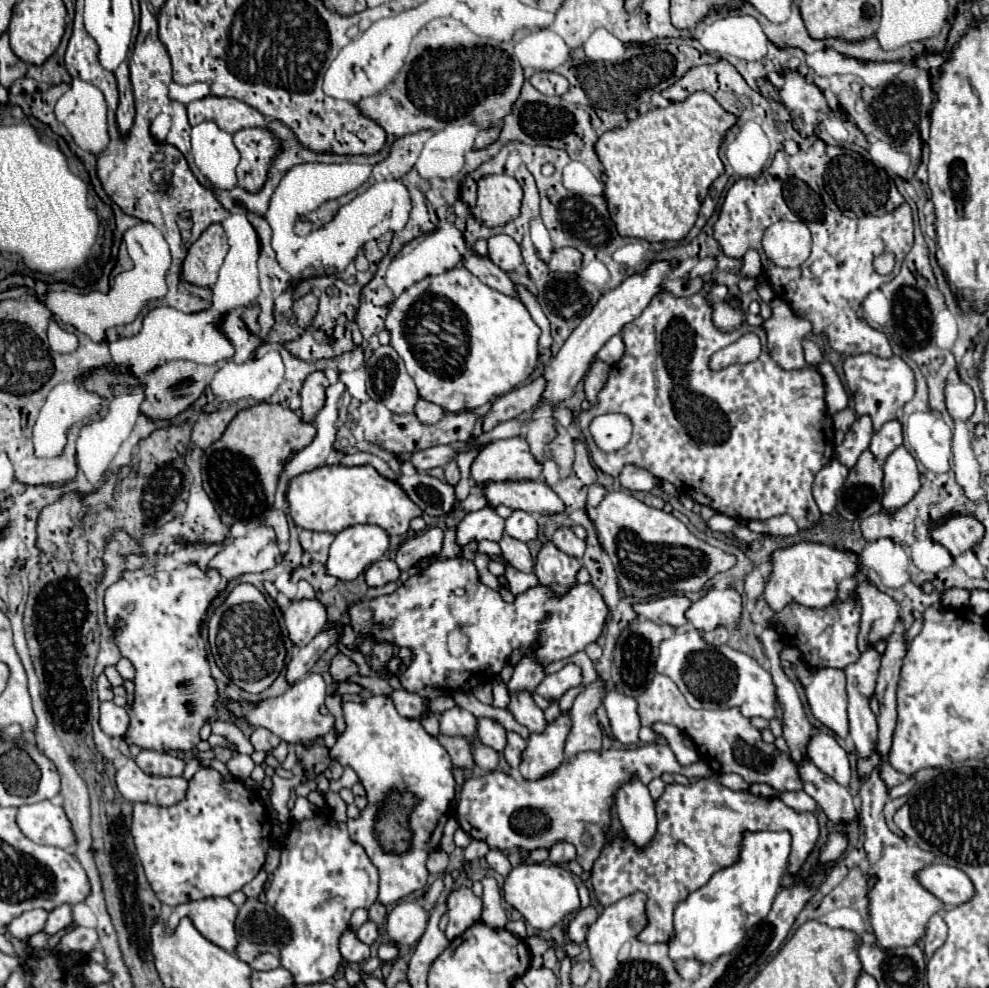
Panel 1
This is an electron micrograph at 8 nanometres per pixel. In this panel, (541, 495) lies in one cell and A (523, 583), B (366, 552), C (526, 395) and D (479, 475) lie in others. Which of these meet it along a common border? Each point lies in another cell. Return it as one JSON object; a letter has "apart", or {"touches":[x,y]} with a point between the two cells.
{"A":"apart","B":"apart","C":"apart","D":{"touches":[509,481]}}

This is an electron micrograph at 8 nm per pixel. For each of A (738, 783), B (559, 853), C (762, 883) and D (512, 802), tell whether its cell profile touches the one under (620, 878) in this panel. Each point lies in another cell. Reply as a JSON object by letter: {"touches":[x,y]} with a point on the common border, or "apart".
{"A":{"touches":[730,788]},"B":"apart","C":{"touches":[732,865]},"D":{"touches":[597,857]}}

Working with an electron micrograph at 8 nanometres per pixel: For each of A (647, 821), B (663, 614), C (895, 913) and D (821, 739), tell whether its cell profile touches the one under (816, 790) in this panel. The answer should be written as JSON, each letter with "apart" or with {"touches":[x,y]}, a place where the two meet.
{"A":"apart","B":"apart","C":{"touches":[858,810]},"D":{"touches":[826,774]}}

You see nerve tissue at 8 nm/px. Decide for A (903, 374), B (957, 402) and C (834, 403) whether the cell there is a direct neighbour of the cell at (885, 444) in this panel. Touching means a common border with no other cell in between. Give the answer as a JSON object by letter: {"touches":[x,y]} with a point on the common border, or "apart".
{"A":{"touches":[885,423]},"B":"apart","C":"apart"}

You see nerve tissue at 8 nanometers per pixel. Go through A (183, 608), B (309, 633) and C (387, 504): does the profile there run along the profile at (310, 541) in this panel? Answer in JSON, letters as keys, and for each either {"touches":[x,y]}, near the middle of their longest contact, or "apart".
{"A":"apart","B":"apart","C":{"touches":[318,531]}}

